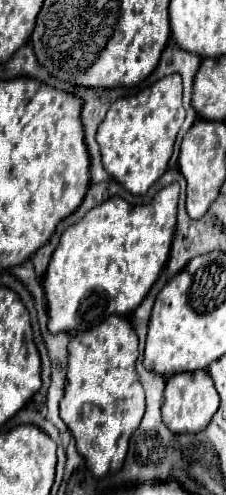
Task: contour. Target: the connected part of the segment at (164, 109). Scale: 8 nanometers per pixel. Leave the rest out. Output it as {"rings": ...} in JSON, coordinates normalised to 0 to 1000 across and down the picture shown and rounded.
{"rings":[[[757,149],[695,162],[642,186],[527,198],[482,214],[465,242],[429,263],[429,287],[447,295],[465,343],[580,392],[642,392],[739,343],[783,267],[819,242],[801,190],[801,154]]]}

